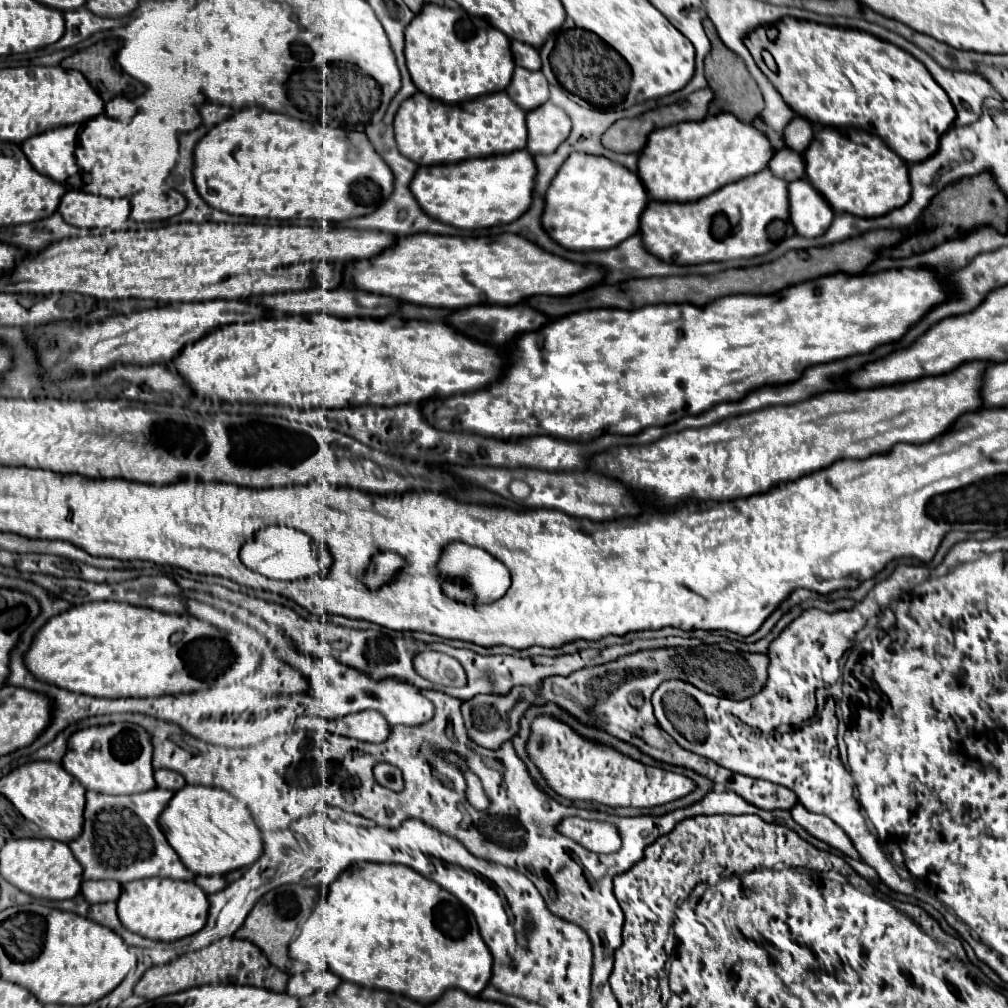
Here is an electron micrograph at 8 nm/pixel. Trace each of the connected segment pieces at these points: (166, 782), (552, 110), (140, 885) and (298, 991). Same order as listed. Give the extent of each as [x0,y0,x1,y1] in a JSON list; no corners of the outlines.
[[154,770,186,792],[526,102,570,154],[118,878,208,942],[286,974,308,998]]

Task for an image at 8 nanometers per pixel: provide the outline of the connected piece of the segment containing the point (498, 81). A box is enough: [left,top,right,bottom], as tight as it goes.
[404,4,514,104]

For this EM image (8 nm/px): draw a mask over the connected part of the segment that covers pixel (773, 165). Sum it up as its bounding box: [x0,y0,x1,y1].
[768,148,806,182]

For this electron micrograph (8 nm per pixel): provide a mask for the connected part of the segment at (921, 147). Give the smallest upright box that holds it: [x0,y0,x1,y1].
[744,18,956,164]

